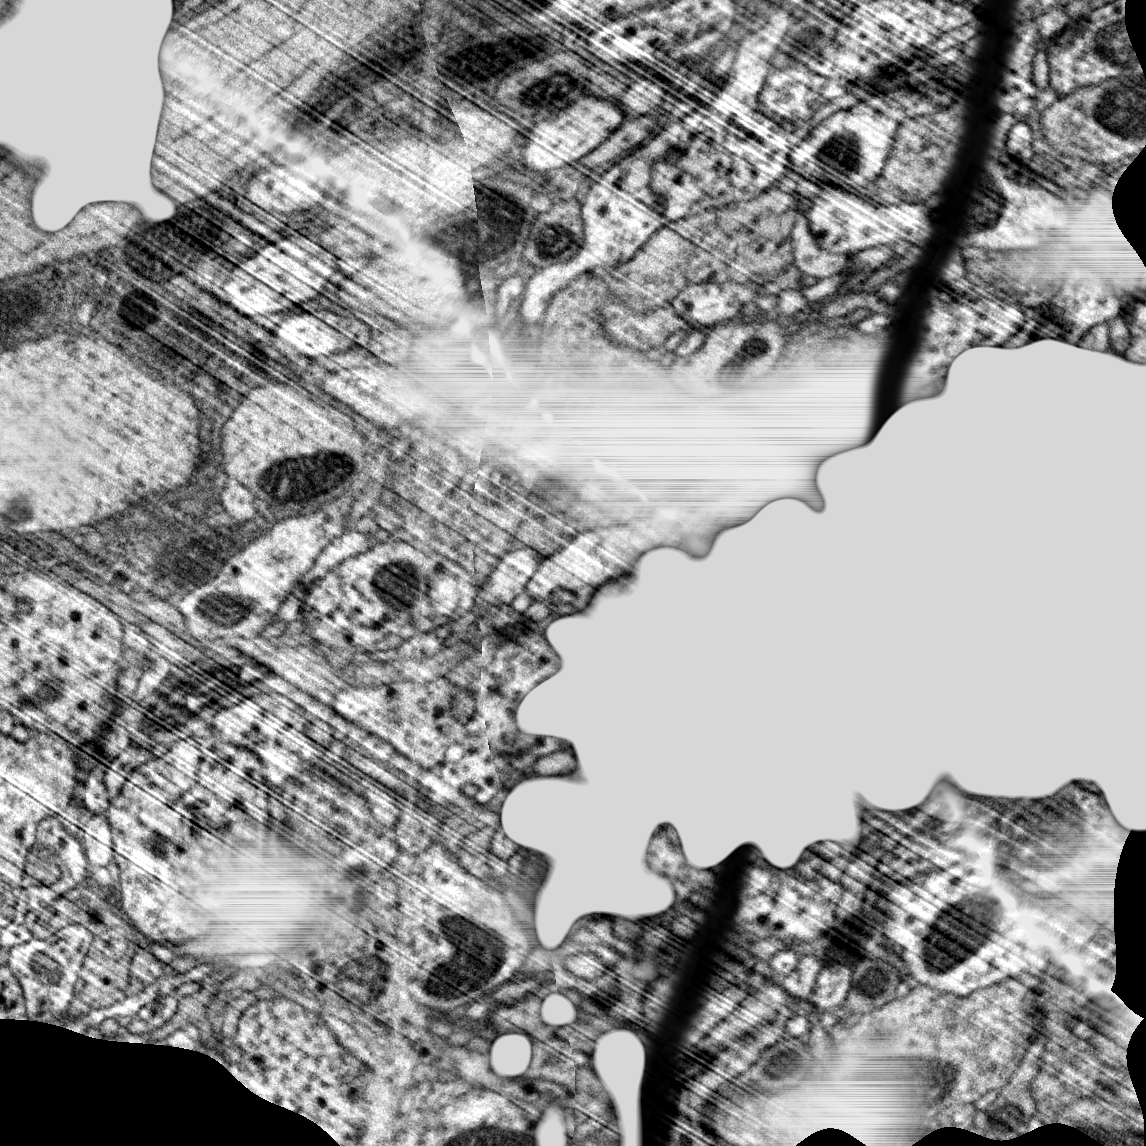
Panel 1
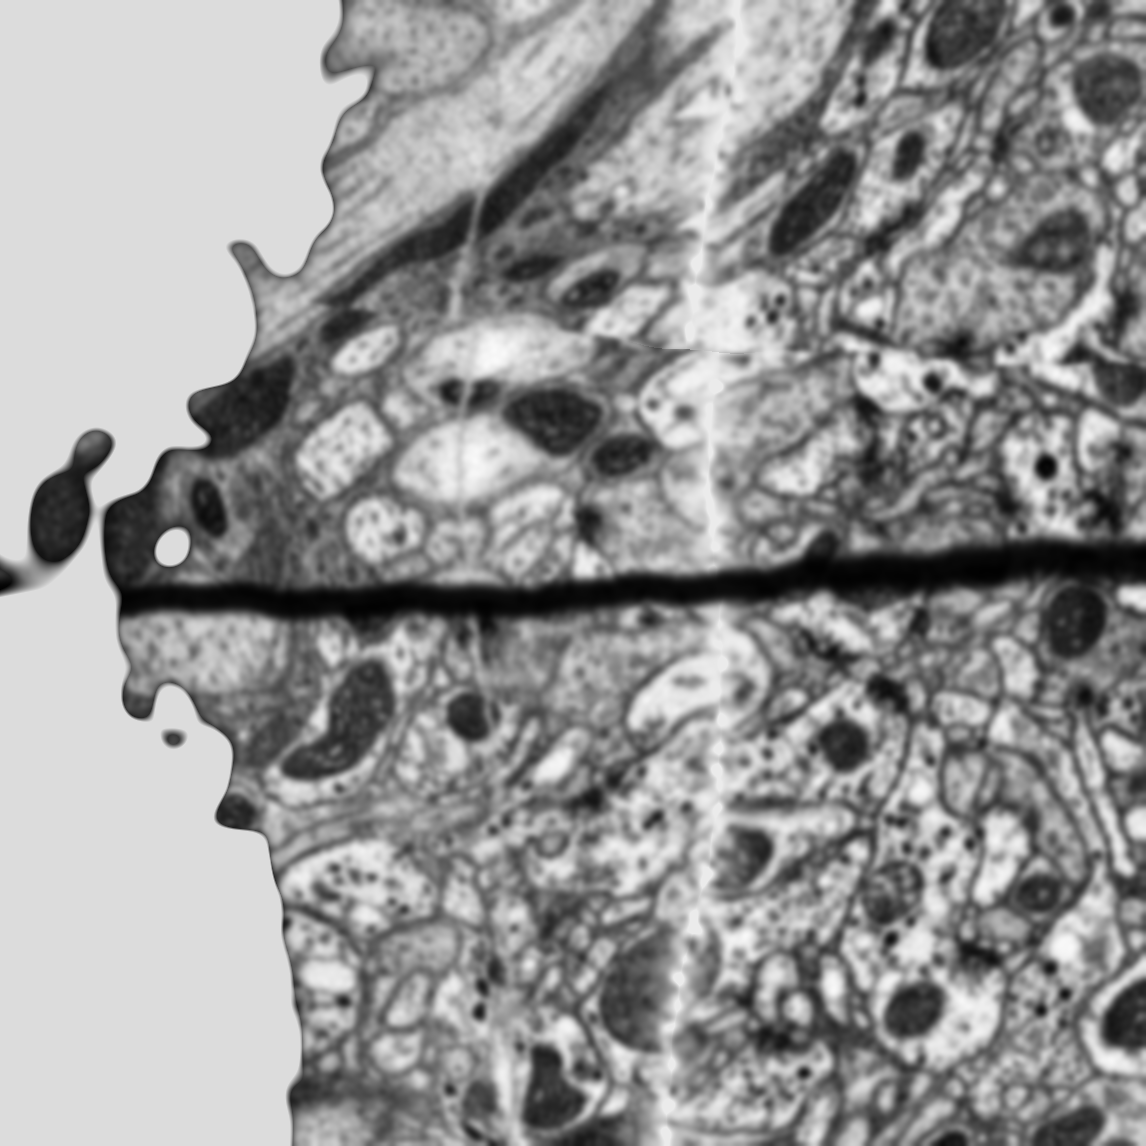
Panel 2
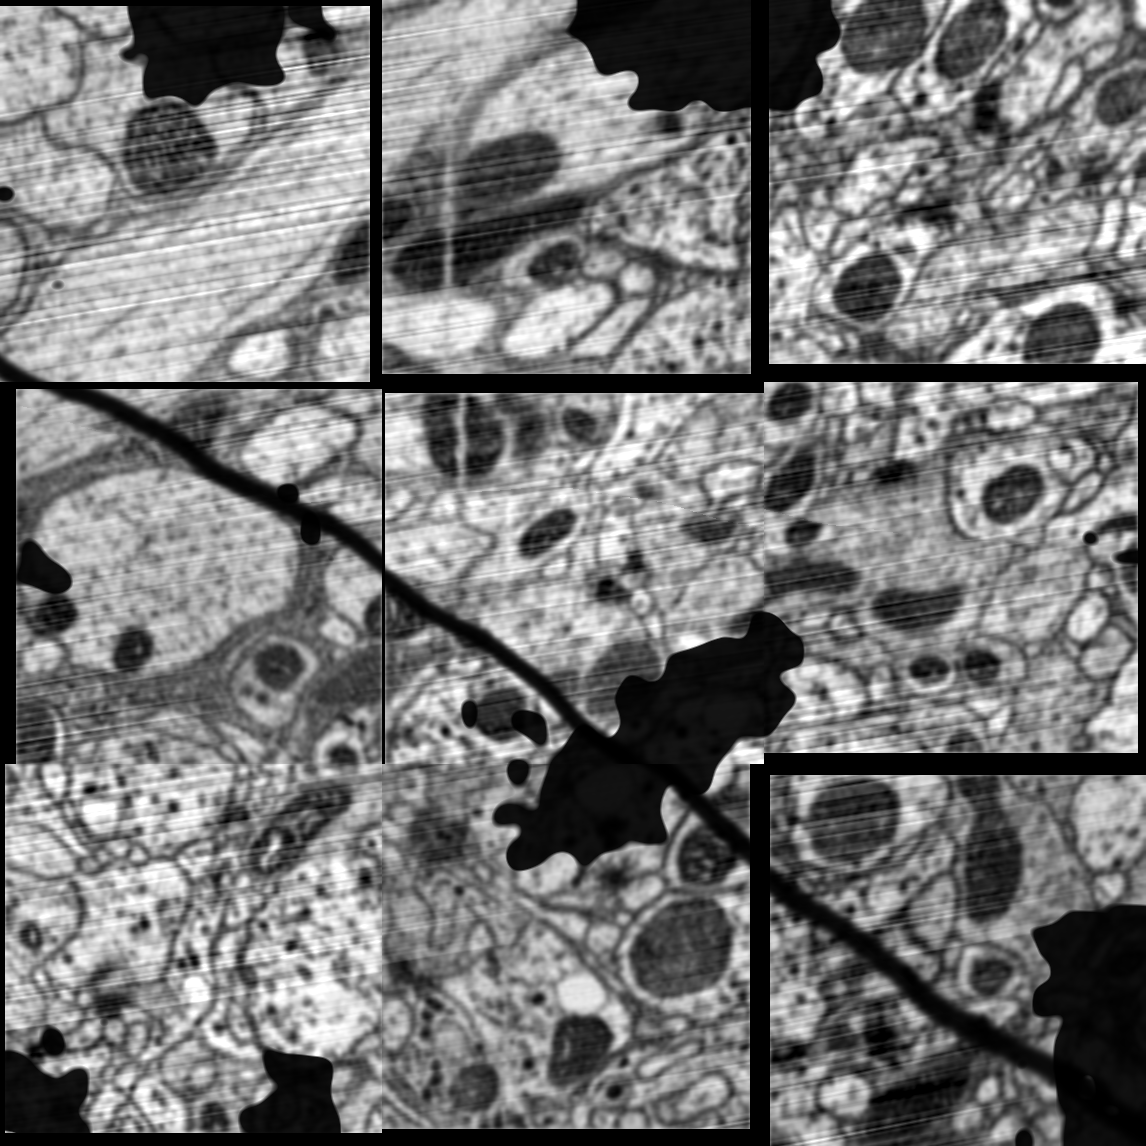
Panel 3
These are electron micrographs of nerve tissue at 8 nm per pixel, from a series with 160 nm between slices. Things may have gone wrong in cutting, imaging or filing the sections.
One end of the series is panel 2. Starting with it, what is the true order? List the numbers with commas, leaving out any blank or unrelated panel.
2, 1, 3

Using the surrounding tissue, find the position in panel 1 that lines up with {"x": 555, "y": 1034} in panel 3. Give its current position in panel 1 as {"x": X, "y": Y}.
{"x": 455, "y": 938}

